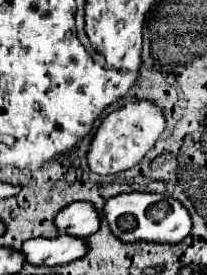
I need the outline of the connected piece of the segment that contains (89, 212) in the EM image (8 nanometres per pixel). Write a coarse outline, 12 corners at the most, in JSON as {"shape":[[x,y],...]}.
{"shape":[[73,202],[55,224],[67,234],[89,238],[101,218],[91,202]]}

